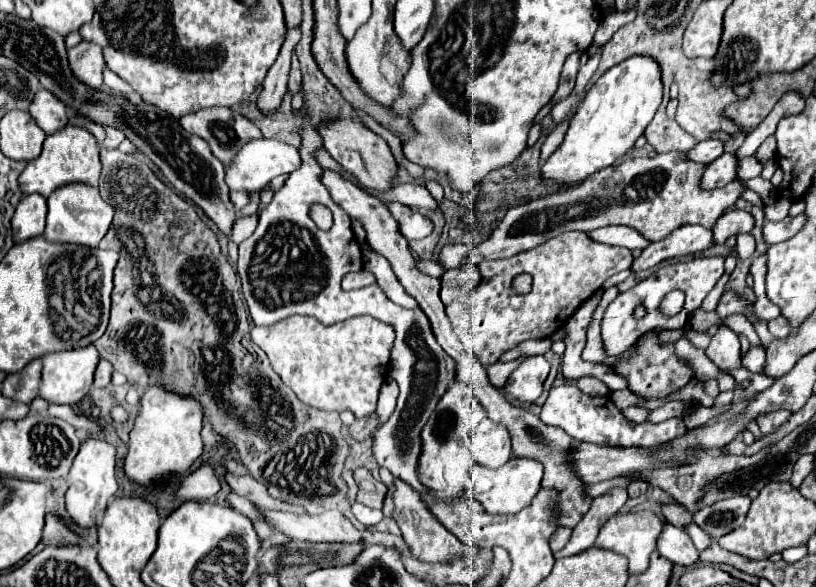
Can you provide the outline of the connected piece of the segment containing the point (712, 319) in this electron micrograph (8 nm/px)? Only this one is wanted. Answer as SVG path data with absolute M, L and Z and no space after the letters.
M698 308L698 310L694 310L694 312L690 314L690 322L692 322L692 326L694 326L696 330L704 332L708 326L718 324L720 320L718 320L716 312L704 312L702 308Z

